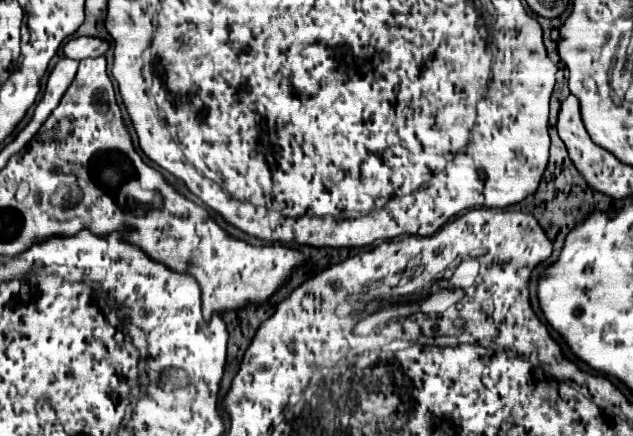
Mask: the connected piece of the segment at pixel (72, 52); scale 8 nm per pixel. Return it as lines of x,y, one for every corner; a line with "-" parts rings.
76,37
64,45
64,57
82,61
88,57
100,57
108,51
108,43
96,37

